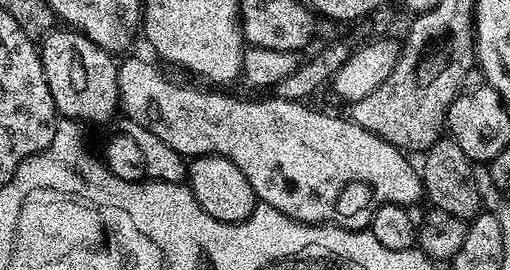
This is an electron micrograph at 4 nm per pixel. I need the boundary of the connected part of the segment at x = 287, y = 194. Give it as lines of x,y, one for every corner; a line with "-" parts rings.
125,57
118,66
118,92
120,93
119,109
125,114
128,122
136,122
142,128
146,128
150,132
154,132
154,136
158,136
158,140
170,144
170,148
177,150
179,154
185,156
203,156
205,154
217,154
226,160
230,160
230,164
238,164
238,172
242,172
242,176
246,176
246,180
250,180
250,188
254,188
257,199
263,205
270,208
278,208
278,212
282,212
286,216
290,216
299,222
306,222
309,226
322,226
331,224
341,226
347,230
368,230
372,222
372,217
378,212
382,205
400,205
407,208
414,207
419,198
425,197
424,179
421,171
416,170
407,162
405,151
400,150
394,144
390,144
386,140
382,140
374,132
366,132
351,117
344,116
339,118
336,114
319,114
316,110
311,110
308,104
300,100
289,100
287,98
278,98
269,96
269,98
252,98
247,102
244,98
230,98
226,94
215,94
215,89
204,88
208,90
195,90
192,86
179,86
176,82
164,78
164,74
152,62
147,62
144,58
128,58

